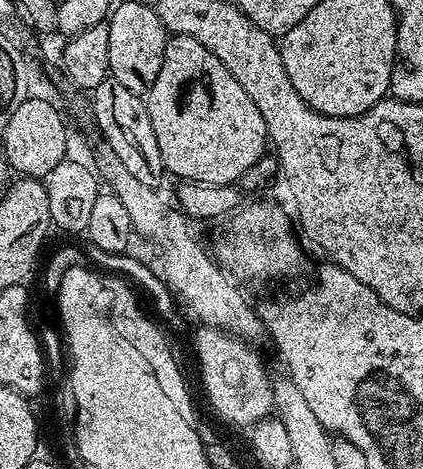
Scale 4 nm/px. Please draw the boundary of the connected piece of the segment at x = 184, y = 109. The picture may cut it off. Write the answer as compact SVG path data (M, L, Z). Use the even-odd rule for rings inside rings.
M176 34L167 41L160 76L156 76L156 84L152 84L144 101L152 120L152 132L156 132L156 144L160 144L165 173L175 174L175 179L228 186L237 183L238 178L267 153L266 121L260 116L260 108L256 108L248 92L236 84L236 76L232 76L204 44L192 40L192 36Z

